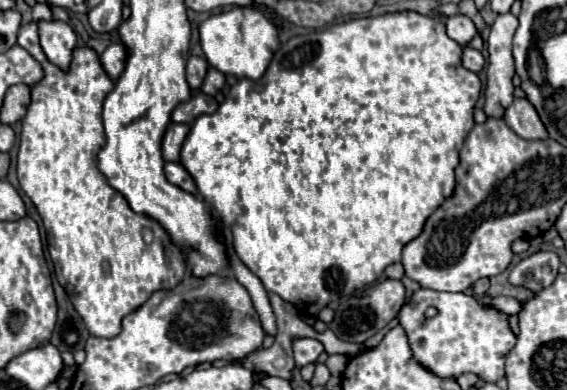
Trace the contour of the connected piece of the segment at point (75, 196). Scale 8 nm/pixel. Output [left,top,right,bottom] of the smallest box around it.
[18,21,188,338]

